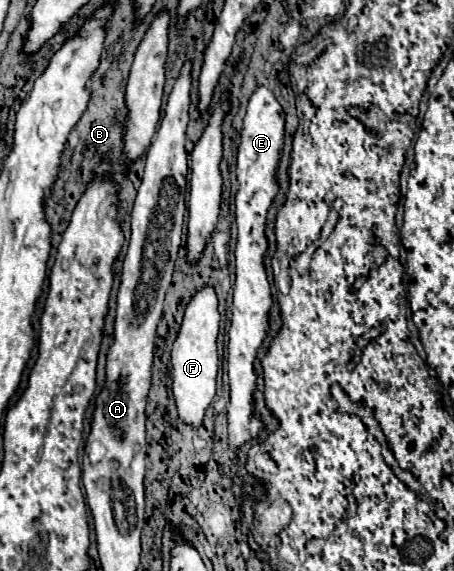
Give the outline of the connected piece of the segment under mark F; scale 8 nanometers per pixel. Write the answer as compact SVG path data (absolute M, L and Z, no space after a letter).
M201 286L185 308L185 316L171 348L171 390L175 396L179 420L185 426L201 426L205 412L217 390L217 336L219 336L219 298L213 286Z

